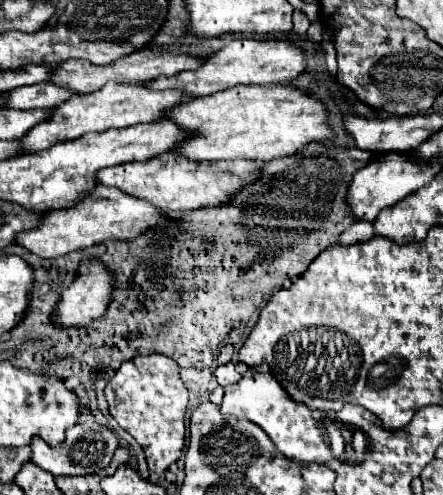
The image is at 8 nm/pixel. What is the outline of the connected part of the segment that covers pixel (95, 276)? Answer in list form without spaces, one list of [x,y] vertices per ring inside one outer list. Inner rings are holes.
[[[84,261],[72,285],[62,293],[54,321],[66,327],[80,327],[98,319],[110,303],[110,289],[114,289],[114,277],[98,261]]]

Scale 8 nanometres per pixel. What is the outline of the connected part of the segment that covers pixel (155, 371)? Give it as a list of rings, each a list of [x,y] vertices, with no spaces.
[[[138,355],[122,363],[122,367],[108,381],[104,393],[110,405],[110,415],[144,449],[150,471],[164,473],[178,461],[186,435],[184,411],[188,407],[188,389],[180,379],[174,359],[166,355]]]

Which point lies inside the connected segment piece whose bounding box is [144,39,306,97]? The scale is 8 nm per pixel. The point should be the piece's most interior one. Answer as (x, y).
(242, 61)

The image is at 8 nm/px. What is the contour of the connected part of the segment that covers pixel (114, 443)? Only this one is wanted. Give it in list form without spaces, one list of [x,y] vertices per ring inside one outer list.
[[[76,425],[68,431],[66,441],[58,447],[46,445],[46,441],[42,441],[40,437],[34,437],[30,447],[32,447],[32,463],[38,465],[40,469],[52,473],[54,477],[60,477],[60,475],[94,475],[94,473],[100,473],[102,469],[106,469],[110,465],[112,455],[118,449],[118,439],[116,439],[114,431],[110,431],[108,427],[92,429],[92,425],[90,427]]]

